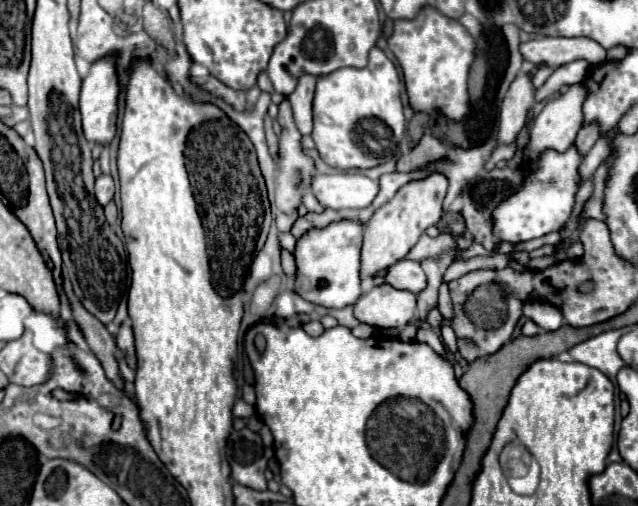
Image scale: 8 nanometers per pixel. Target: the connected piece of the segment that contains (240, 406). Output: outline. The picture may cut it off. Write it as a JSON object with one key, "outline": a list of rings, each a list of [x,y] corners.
{"outline":[[[242,399],[236,401],[233,406],[232,414],[234,418],[245,419],[255,414],[255,407],[247,404]]]}

